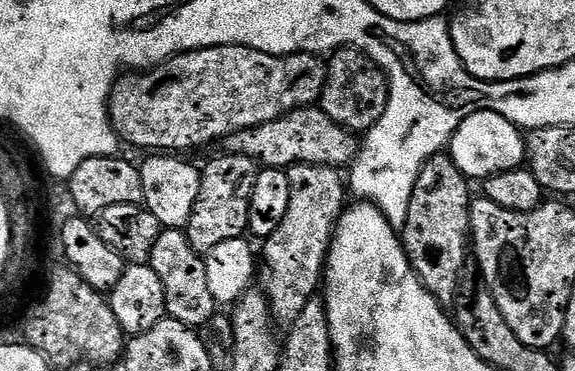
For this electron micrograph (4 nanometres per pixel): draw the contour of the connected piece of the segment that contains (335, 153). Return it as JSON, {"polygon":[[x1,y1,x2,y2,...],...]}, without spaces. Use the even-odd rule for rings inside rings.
{"polygon":[[318,106,297,108,278,120,262,124,258,128,248,128,241,133,240,140,241,151,259,165,283,170,291,164,346,166,357,156,360,147,359,137,355,133,348,132,336,122,332,122,332,118,323,114]]}

